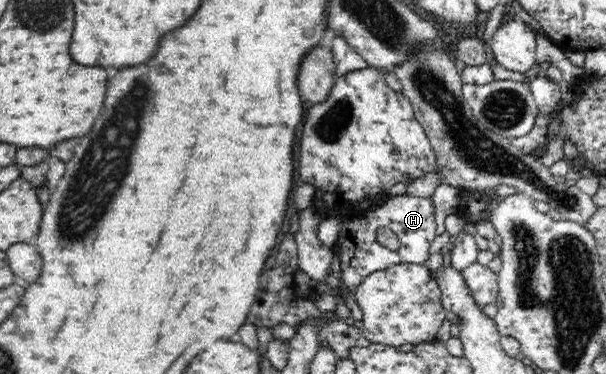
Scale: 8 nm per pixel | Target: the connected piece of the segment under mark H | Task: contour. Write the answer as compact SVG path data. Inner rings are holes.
M407 193L390 197L384 203L365 210L362 216L341 217L339 236L334 245L339 247L340 251L341 276L339 279L341 279L341 283L347 289L352 290L363 280L364 276L370 275L372 272L385 270L395 264L424 264L431 256L429 246L437 236L435 226L433 199L412 197ZM383 227L391 228L397 235L398 250L390 250L375 239L377 230Z

